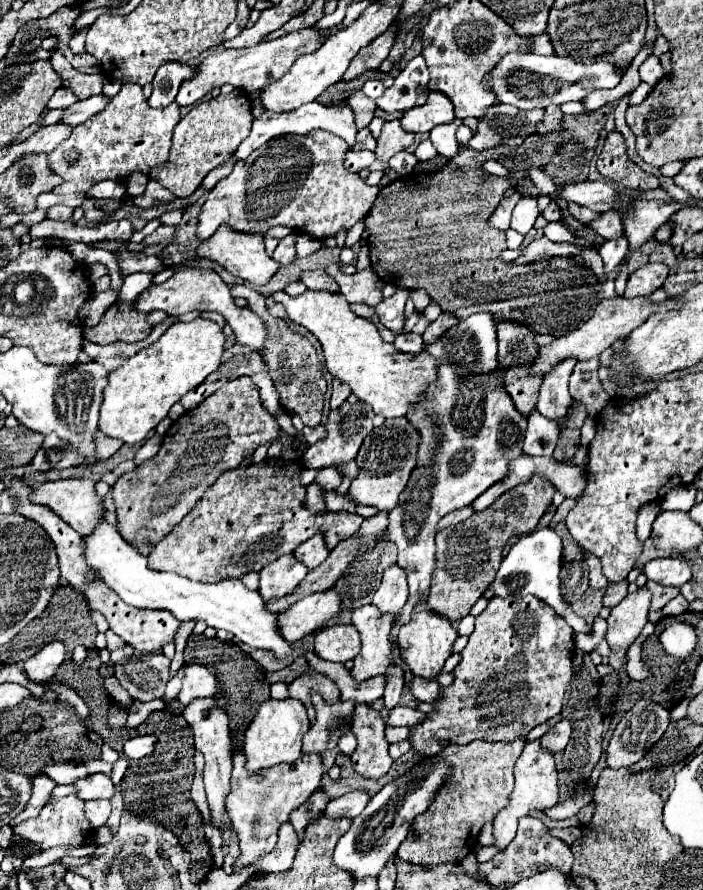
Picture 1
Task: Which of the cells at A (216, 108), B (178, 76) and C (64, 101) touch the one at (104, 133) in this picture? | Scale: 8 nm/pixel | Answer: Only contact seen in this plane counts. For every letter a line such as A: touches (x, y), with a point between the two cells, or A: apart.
A: touches (169, 150)
B: touches (160, 107)
C: apart

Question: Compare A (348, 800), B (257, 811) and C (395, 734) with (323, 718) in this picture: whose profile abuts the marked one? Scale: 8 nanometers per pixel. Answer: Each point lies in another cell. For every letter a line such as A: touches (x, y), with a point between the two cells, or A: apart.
A: apart
B: touches (311, 754)
C: apart

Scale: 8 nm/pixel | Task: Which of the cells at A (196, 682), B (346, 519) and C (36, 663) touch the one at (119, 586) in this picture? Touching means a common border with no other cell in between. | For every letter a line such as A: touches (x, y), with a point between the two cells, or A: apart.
A: apart
B: touches (186, 577)
C: apart

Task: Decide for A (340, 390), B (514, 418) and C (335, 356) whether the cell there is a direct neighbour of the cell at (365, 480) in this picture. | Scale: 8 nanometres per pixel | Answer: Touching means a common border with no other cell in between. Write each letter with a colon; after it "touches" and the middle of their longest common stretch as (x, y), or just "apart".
A: apart
B: touches (416, 460)
C: touches (396, 417)

